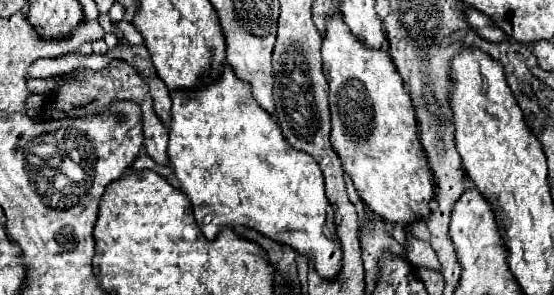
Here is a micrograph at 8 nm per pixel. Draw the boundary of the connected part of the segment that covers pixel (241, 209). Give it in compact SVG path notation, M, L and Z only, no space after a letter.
M225 65L223 69L221 69L221 73L217 75L217 77L205 77L193 91L183 91L183 89L173 89L171 91L171 99L173 99L173 107L171 107L171 129L169 129L169 149L167 149L167 155L169 155L169 165L171 165L171 169L173 169L173 173L175 173L175 177L179 179L179 183L181 183L181 191L191 199L191 205L193 205L193 215L195 215L195 221L197 221L197 225L199 225L199 229L203 231L203 235L207 237L207 239L213 239L213 235L217 235L219 233L219 229L221 227L235 227L235 225L247 225L247 227L253 227L253 229L257 229L259 233L263 233L265 237L269 237L269 239L273 239L273 241L279 241L279 243L285 243L285 245L289 245L289 247L293 247L297 253L301 253L301 255L307 255L307 257L313 257L315 259L315 269L317 269L317 273L319 275L323 275L325 279L333 279L337 273L339 273L339 269L341 269L341 247L339 247L339 239L337 239L337 235L335 235L335 223L333 223L333 209L331 209L331 205L329 205L329 201L327 201L327 195L325 195L325 181L323 181L323 173L321 173L321 169L319 169L319 165L315 163L315 159L311 157L311 155L307 155L307 153L303 153L303 151L297 151L297 149L293 149L287 141L285 141L285 137L283 137L283 133L281 133L281 129L279 129L279 125L277 125L277 121L265 111L265 109L261 109L259 107L259 103L253 99L253 93L249 91L249 83L245 83L243 79L237 79L237 75L235 75L235 71L229 67L229 65Z

